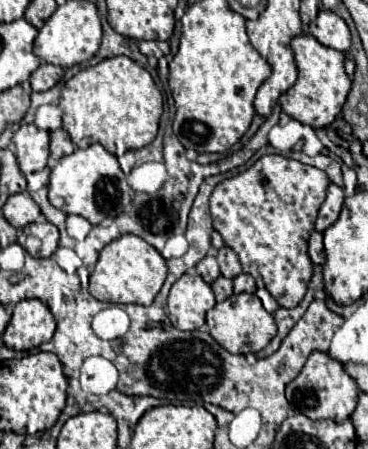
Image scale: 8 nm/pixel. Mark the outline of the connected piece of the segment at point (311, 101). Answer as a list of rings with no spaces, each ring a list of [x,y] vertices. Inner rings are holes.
[[[297,35],[295,39],[291,39],[291,49],[297,61],[299,77],[295,85],[279,97],[279,103],[289,117],[313,129],[327,127],[341,113],[341,107],[351,91],[351,79],[343,69],[345,55],[341,51],[335,51],[333,47],[323,47],[313,35]]]

